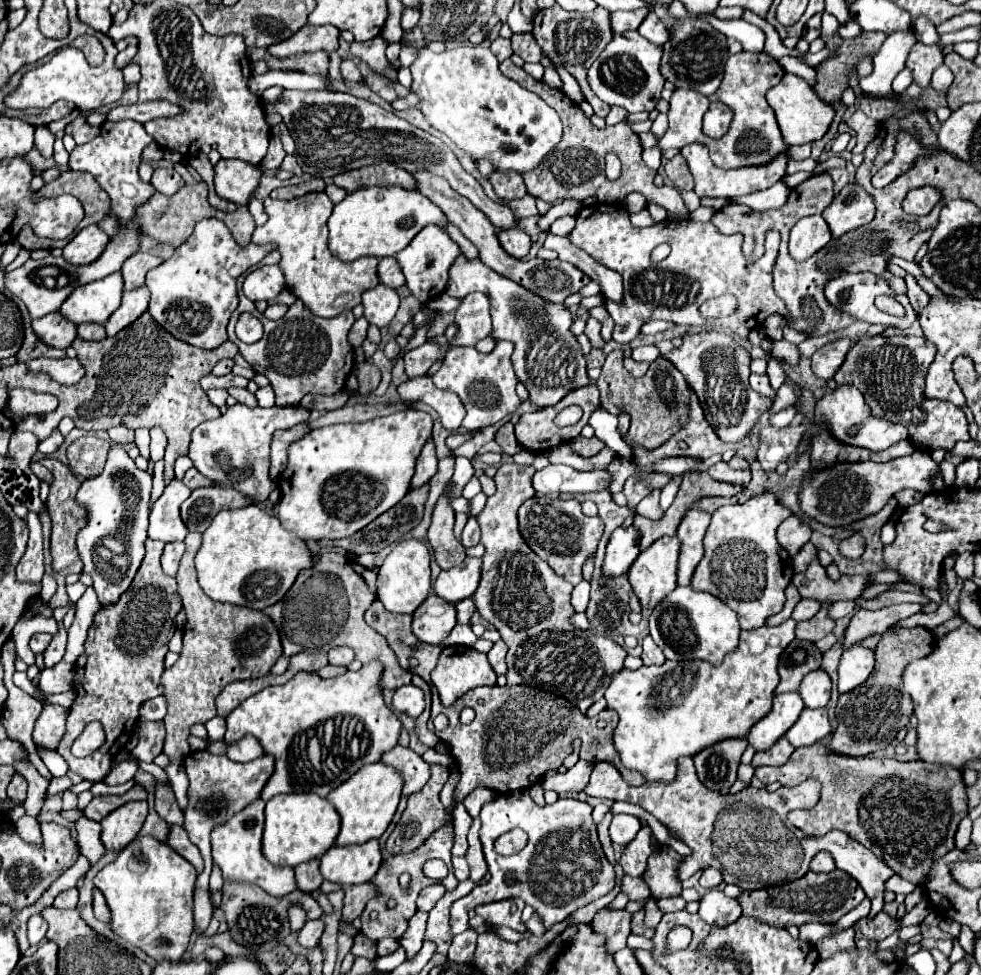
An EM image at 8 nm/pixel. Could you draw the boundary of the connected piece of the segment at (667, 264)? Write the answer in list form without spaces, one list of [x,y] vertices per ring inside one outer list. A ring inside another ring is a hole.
[[[597,202],[595,206],[585,206],[579,210],[577,214],[577,226],[575,230],[569,234],[569,240],[581,248],[583,252],[587,252],[591,258],[595,258],[599,264],[619,272],[623,276],[623,300],[619,304],[611,302],[605,298],[603,306],[607,308],[611,318],[613,318],[615,327],[613,330],[613,340],[619,344],[629,344],[639,332],[643,322],[647,320],[669,320],[675,324],[683,324],[683,326],[705,326],[707,320],[701,318],[699,314],[699,306],[701,302],[709,300],[709,298],[717,298],[721,294],[733,294],[739,302],[737,310],[723,318],[723,326],[731,328],[735,334],[739,334],[739,338],[747,338],[747,334],[753,328],[761,328],[759,324],[763,324],[763,320],[773,314],[779,312],[781,316],[785,314],[783,302],[775,296],[773,292],[773,263],[779,256],[780,234],[779,232],[767,232],[767,244],[765,244],[765,254],[761,260],[757,260],[755,264],[749,264],[743,256],[741,244],[743,244],[743,234],[733,234],[733,236],[723,236],[719,234],[719,230],[707,222],[695,222],[695,220],[663,220],[663,222],[655,222],[653,226],[647,228],[633,228],[633,224],[629,222],[627,210],[621,204],[601,204]],[[659,244],[671,244],[671,254],[659,262],[653,264],[649,260],[649,254],[655,246]]]

